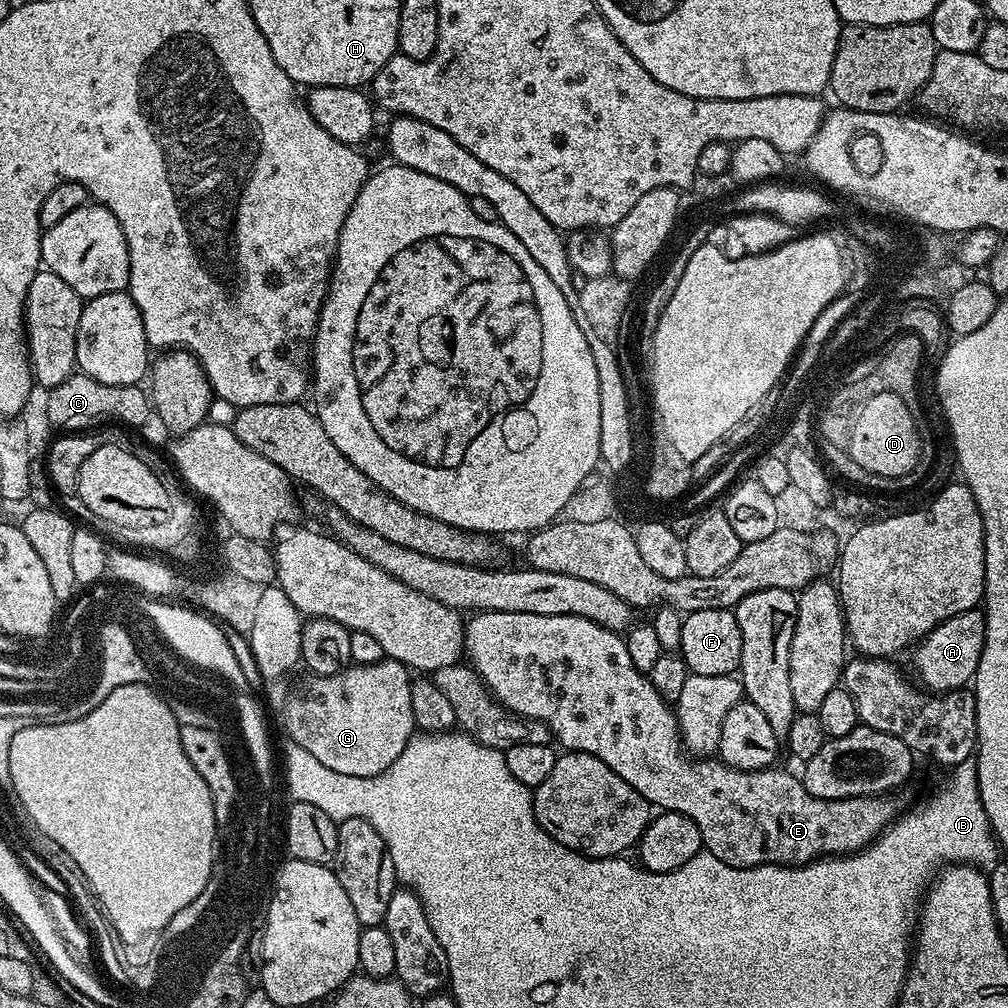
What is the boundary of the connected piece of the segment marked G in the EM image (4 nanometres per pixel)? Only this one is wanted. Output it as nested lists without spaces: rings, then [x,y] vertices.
[[[383,658],[373,664],[355,664],[329,676],[309,675],[301,688],[292,692],[284,704],[284,728],[291,743],[310,750],[322,766],[343,776],[370,778],[382,774],[406,750],[408,741],[417,731],[414,710],[410,710],[410,690],[413,677],[404,664]]]

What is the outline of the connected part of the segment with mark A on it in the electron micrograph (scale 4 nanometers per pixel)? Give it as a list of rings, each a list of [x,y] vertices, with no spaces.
[[[979,607],[946,618],[946,622],[930,630],[930,634],[926,634],[911,653],[912,664],[920,675],[919,683],[932,694],[967,689],[976,679],[978,662],[982,662],[985,642],[986,618]]]

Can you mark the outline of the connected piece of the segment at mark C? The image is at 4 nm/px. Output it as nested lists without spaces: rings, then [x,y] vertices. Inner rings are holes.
[[[73,374],[66,378],[57,388],[49,391],[47,413],[53,429],[63,430],[68,434],[84,434],[95,424],[108,426],[111,420],[117,420],[125,429],[140,428],[153,415],[154,409],[147,391],[143,392],[140,384],[130,386],[106,386],[83,374]],[[125,424],[125,425],[124,425]]]

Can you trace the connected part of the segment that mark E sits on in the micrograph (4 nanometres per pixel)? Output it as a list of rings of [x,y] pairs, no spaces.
[[[477,612],[464,626],[464,656],[473,671],[480,675],[480,680],[492,693],[492,697],[502,707],[507,708],[516,716],[542,721],[548,727],[551,739],[561,749],[570,752],[585,752],[591,756],[602,758],[602,762],[606,762],[606,766],[610,766],[610,770],[614,770],[614,774],[618,774],[618,778],[630,782],[630,786],[634,790],[638,790],[638,794],[642,794],[642,798],[646,798],[649,804],[657,809],[686,814],[686,818],[690,818],[694,822],[694,826],[698,826],[698,834],[702,834],[703,851],[714,854],[714,858],[722,858],[722,862],[726,862],[726,866],[753,868],[759,864],[810,864],[821,857],[849,856],[852,852],[861,852],[863,848],[879,840],[885,828],[897,819],[896,804],[894,801],[888,800],[892,798],[887,795],[823,800],[822,798],[814,798],[814,794],[810,794],[810,790],[804,788],[804,781],[799,775],[791,776],[790,773],[783,772],[780,766],[763,768],[757,772],[743,772],[737,768],[729,768],[719,758],[693,759],[678,735],[673,705],[664,700],[662,694],[654,688],[645,673],[634,667],[627,639],[619,632],[611,632],[608,628],[598,626],[598,622],[590,622],[590,618],[518,614],[517,612]]]

